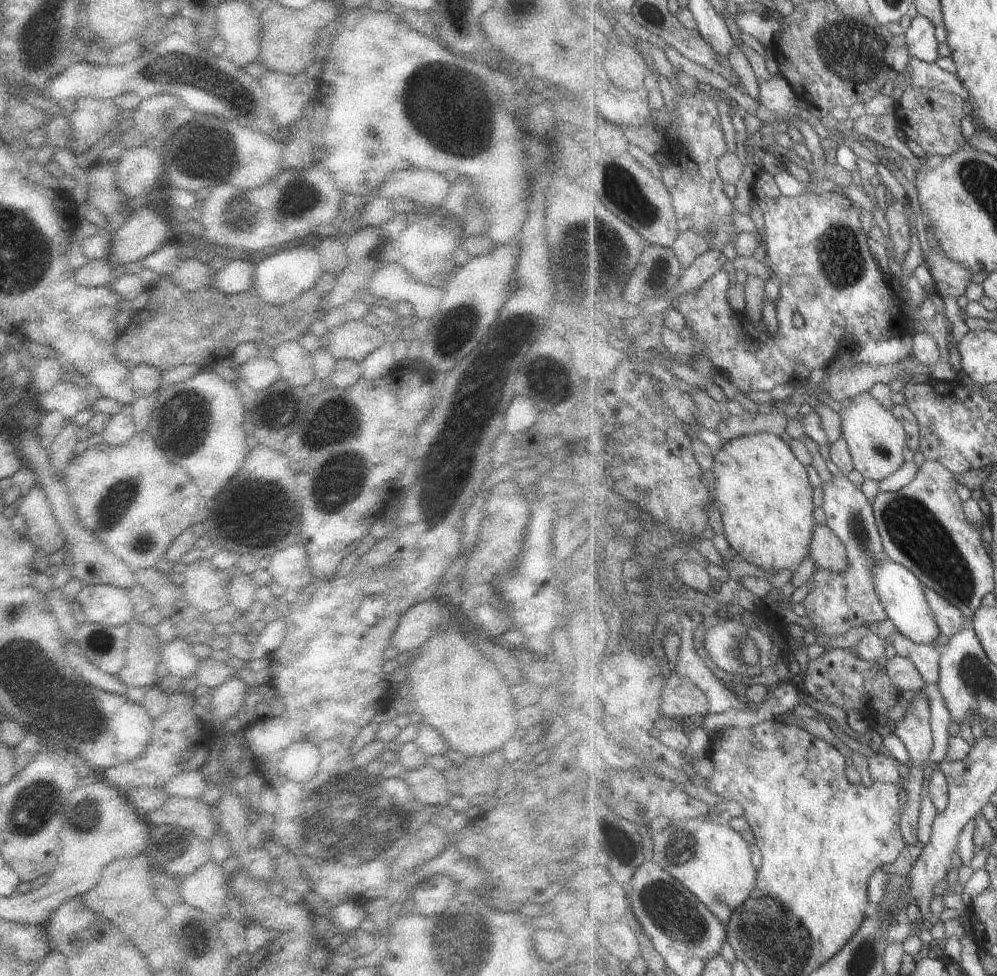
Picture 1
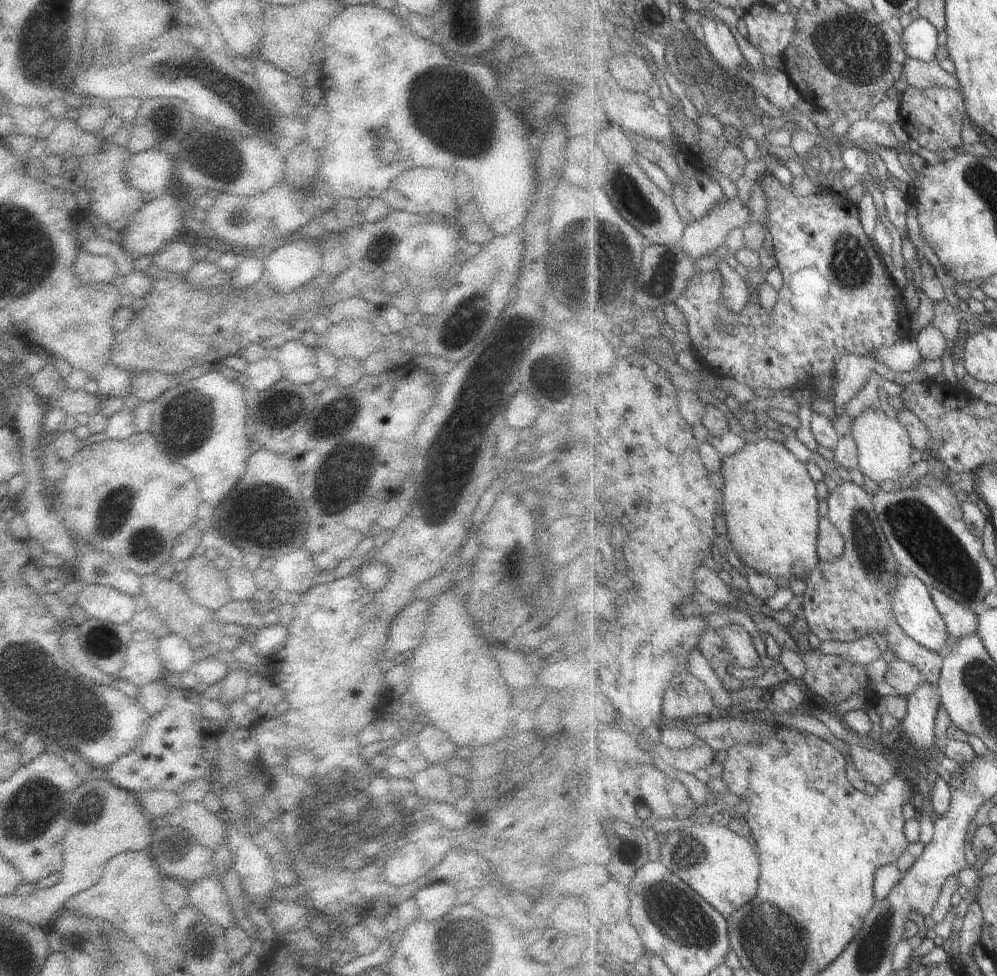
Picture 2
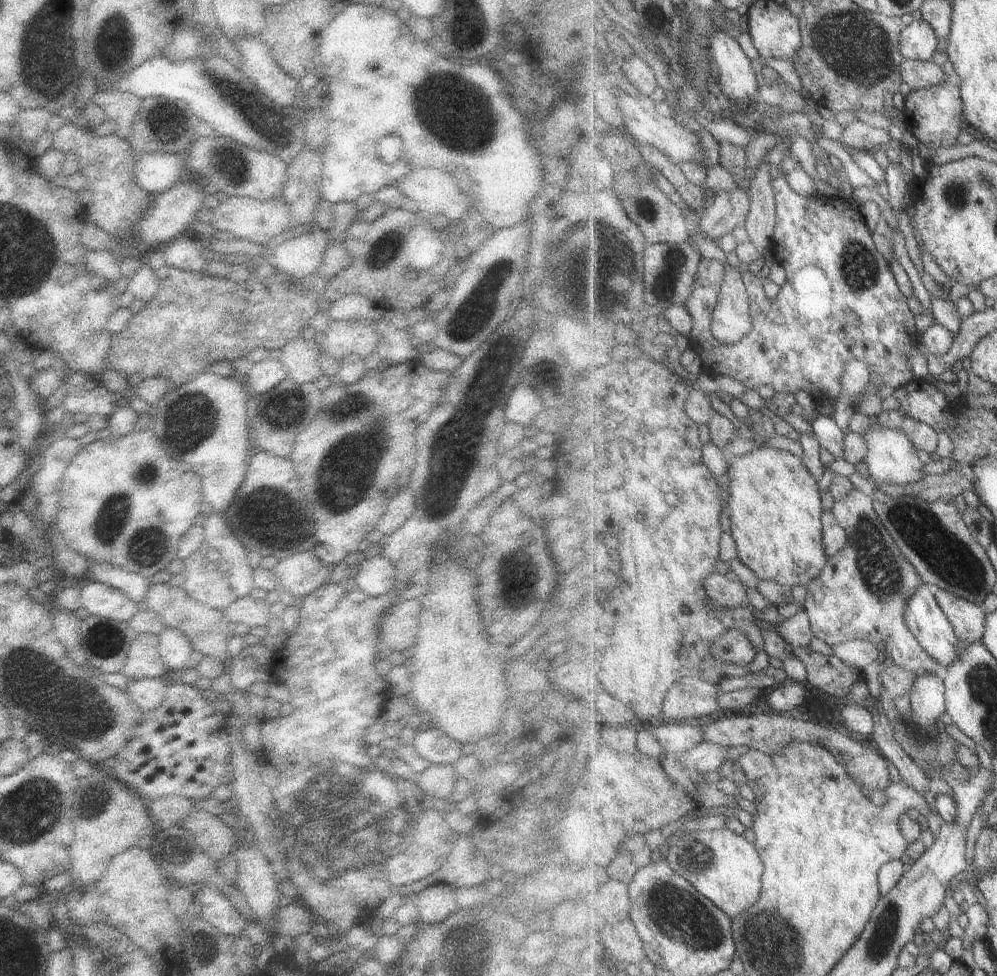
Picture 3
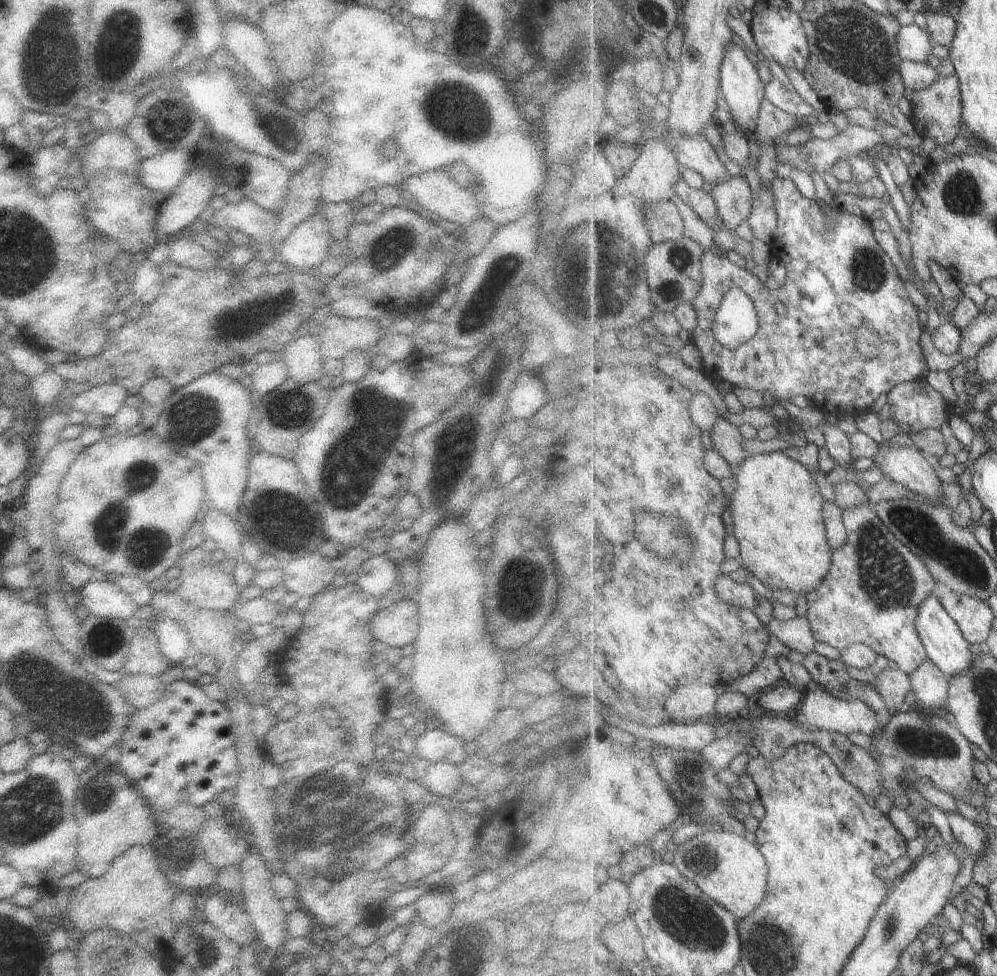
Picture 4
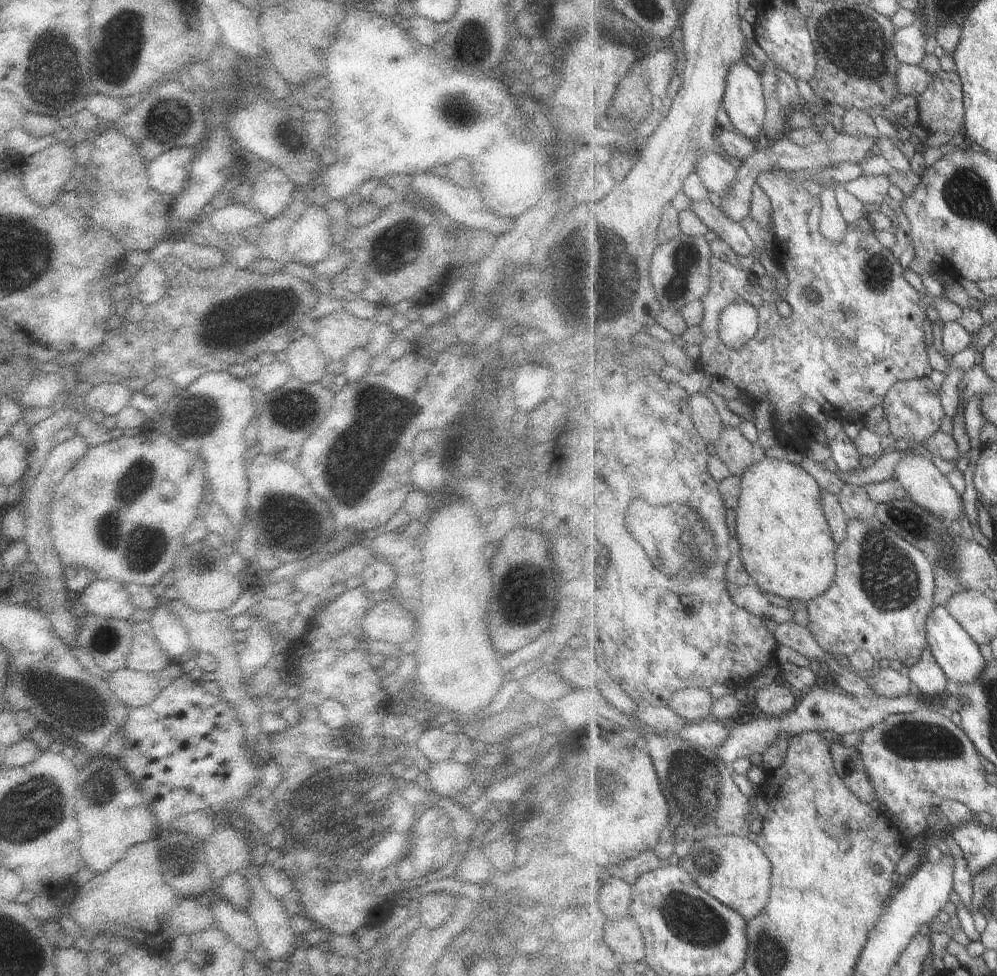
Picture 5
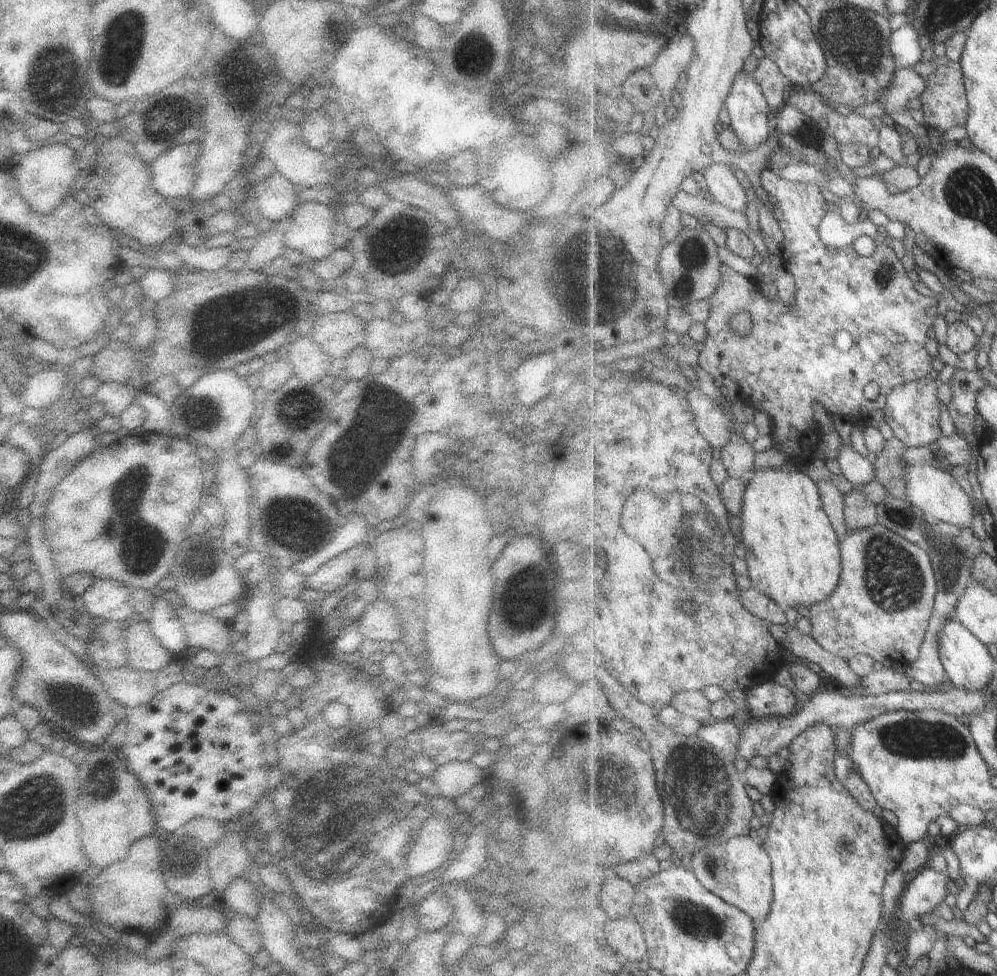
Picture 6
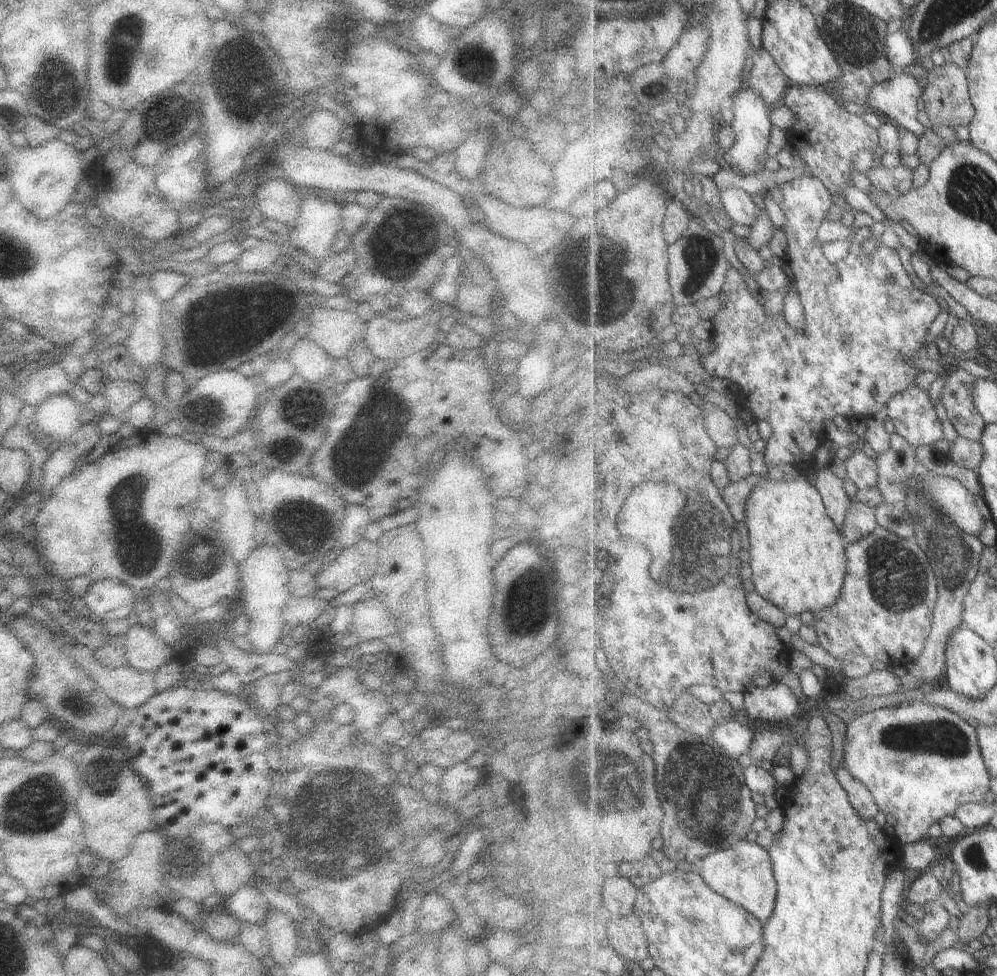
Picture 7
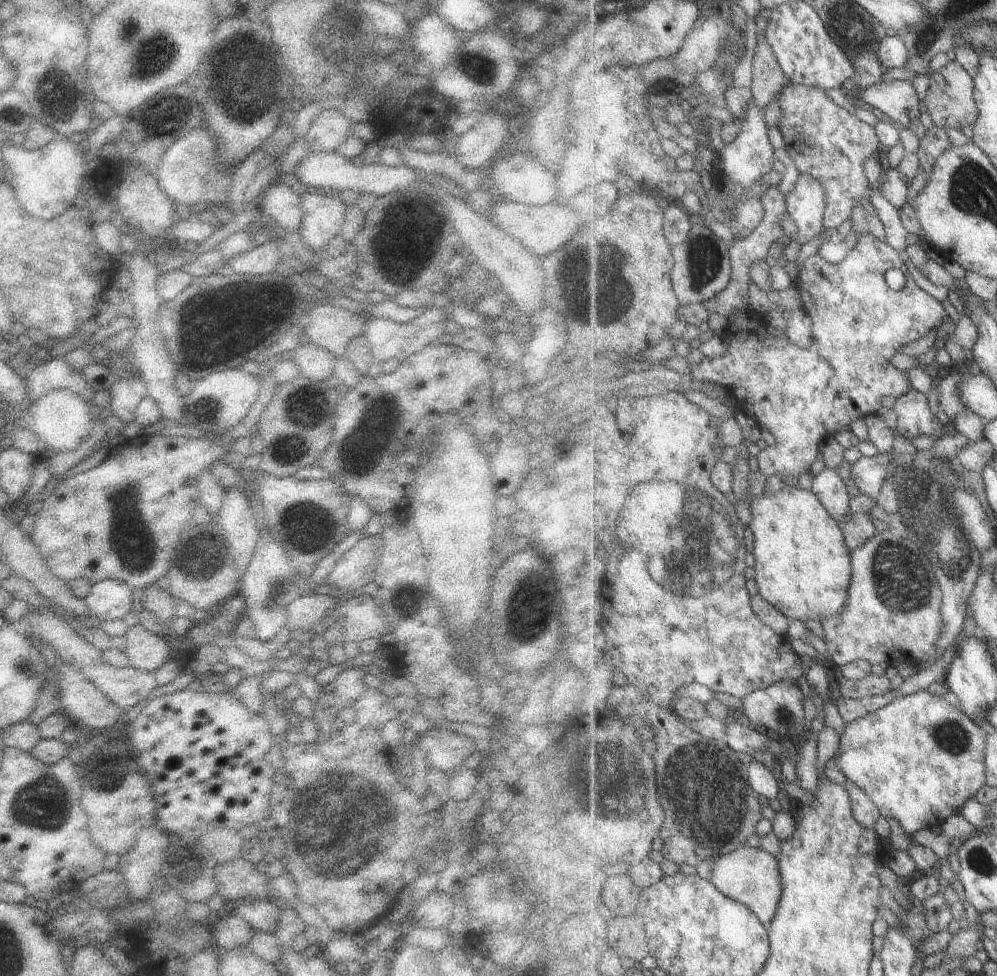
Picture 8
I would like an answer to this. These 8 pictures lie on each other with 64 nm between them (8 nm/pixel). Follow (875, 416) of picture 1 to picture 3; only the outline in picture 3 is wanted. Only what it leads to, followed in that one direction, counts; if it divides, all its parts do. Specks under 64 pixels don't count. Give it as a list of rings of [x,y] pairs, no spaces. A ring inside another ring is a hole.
[[[876,416],[875,426],[869,432],[861,432],[865,435],[868,442],[867,456],[864,458],[866,467],[875,481],[879,483],[891,483],[894,485],[911,485],[922,481],[925,476],[926,460],[924,454],[920,453],[908,434],[901,428],[899,430],[889,429],[878,422]]]

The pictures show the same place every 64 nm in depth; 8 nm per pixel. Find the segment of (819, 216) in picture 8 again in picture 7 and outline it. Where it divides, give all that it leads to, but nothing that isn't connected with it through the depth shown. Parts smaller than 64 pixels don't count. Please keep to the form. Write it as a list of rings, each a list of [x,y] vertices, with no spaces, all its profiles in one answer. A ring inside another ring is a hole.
[[[802,175],[787,181],[780,185],[782,188],[783,200],[780,202],[779,207],[786,216],[785,223],[785,234],[787,240],[787,260],[789,260],[789,265],[792,270],[794,270],[794,286],[800,296],[800,301],[804,306],[806,325],[802,331],[796,331],[791,328],[787,321],[784,319],[784,314],[780,316],[771,316],[767,314],[765,306],[759,302],[761,299],[755,294],[751,294],[747,290],[747,284],[745,284],[745,278],[741,276],[741,272],[737,268],[731,267],[729,269],[727,280],[725,281],[725,286],[722,292],[719,294],[724,298],[723,308],[712,318],[711,324],[713,324],[713,337],[711,338],[714,342],[715,348],[712,353],[707,355],[700,355],[699,360],[704,368],[705,372],[709,376],[717,376],[719,378],[728,378],[736,388],[739,388],[739,400],[737,404],[739,406],[745,406],[749,408],[749,412],[753,415],[754,419],[765,419],[772,428],[772,435],[767,440],[766,448],[763,452],[768,468],[775,468],[775,466],[781,466],[781,464],[790,464],[794,468],[799,466],[799,464],[805,464],[805,462],[813,462],[815,458],[815,452],[817,448],[826,444],[827,435],[825,434],[825,422],[839,416],[841,414],[844,418],[850,416],[871,416],[877,414],[879,410],[883,410],[885,406],[888,406],[888,402],[897,393],[904,391],[905,389],[911,388],[915,384],[915,378],[921,370],[917,368],[912,368],[903,364],[903,358],[915,358],[913,354],[925,346],[925,336],[931,328],[931,324],[935,322],[935,318],[943,312],[939,302],[927,294],[927,292],[922,292],[915,287],[912,280],[911,270],[905,270],[905,261],[899,258],[899,252],[896,249],[881,245],[872,252],[865,253],[863,248],[861,248],[862,239],[871,238],[872,235],[869,232],[869,228],[860,229],[860,233],[856,235],[856,241],[853,243],[849,254],[845,259],[839,260],[839,262],[832,263],[823,252],[822,244],[818,241],[818,230],[821,228],[823,221],[827,218],[830,206],[830,190],[825,186],[824,182],[821,182],[820,178],[813,175]],[[891,276],[895,277],[895,283],[891,284],[887,278]]]

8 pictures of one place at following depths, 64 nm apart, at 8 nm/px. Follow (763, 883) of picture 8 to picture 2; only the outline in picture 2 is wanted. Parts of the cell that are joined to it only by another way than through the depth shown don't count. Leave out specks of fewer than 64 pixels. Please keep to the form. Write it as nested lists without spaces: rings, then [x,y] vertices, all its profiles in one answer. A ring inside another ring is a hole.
[[[700,818],[691,819],[691,824],[682,830],[670,830],[664,835],[659,835],[661,844],[661,862],[669,866],[679,878],[682,878],[689,886],[696,890],[701,898],[714,906],[726,919],[755,898],[759,890],[760,882],[760,855],[755,854],[756,847],[744,835],[731,830],[728,826],[722,827],[710,820],[701,821]]]

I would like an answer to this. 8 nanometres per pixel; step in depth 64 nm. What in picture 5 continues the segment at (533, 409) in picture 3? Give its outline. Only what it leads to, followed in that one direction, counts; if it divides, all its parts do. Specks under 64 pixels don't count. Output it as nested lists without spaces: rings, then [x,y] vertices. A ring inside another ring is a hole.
[[[545,362],[523,364],[513,380],[515,408],[531,412],[549,396],[551,368]]]

